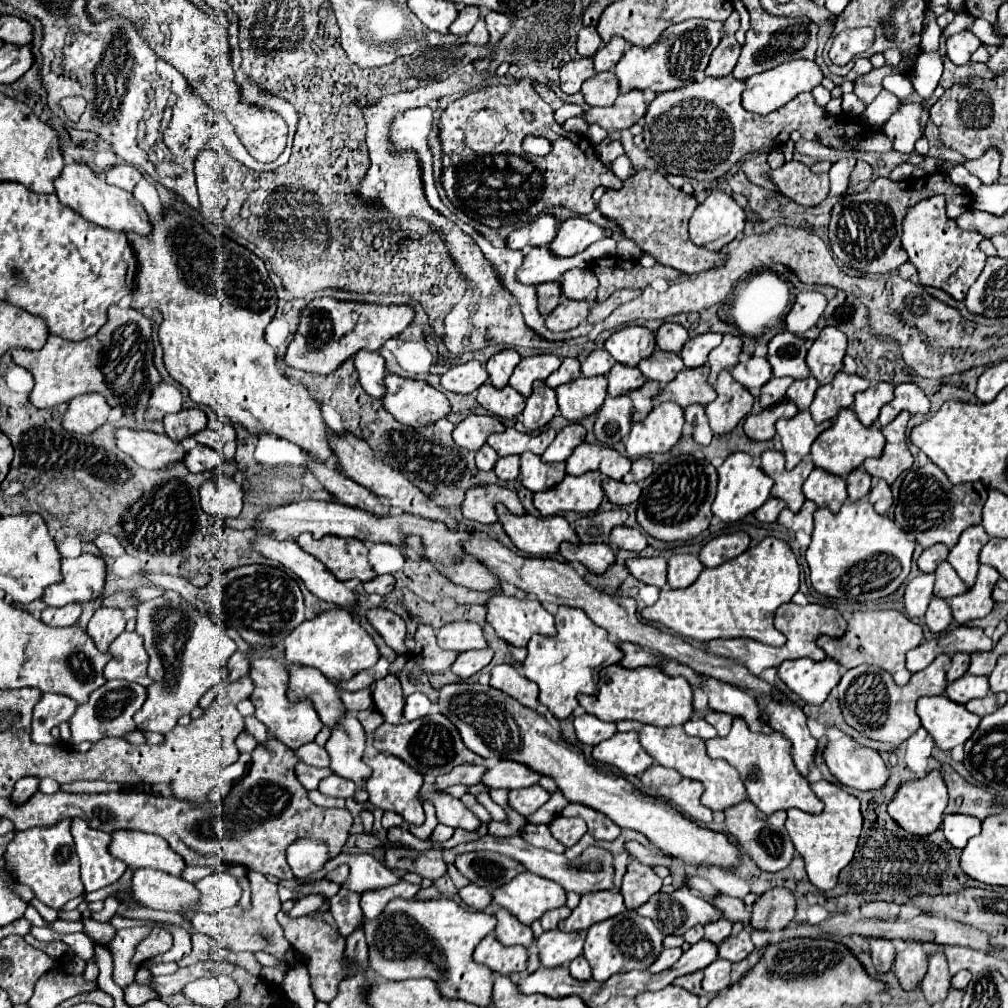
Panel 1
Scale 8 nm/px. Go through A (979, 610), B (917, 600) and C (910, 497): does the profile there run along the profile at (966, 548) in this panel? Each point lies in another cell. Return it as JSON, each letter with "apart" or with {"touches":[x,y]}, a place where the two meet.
{"A":{"touches":[976,576]},"B":"apart","C":{"touches":[962,532]}}

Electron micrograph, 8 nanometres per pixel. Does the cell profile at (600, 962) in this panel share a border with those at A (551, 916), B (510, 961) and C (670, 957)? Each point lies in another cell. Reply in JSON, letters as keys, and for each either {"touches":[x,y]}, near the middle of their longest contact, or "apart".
{"A":"apart","B":"apart","C":{"touches":[654,960]}}

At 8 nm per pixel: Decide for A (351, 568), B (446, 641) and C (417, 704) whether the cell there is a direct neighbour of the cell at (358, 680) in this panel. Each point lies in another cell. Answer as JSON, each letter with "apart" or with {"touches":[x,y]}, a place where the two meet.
{"A":"apart","B":"apart","C":"apart"}

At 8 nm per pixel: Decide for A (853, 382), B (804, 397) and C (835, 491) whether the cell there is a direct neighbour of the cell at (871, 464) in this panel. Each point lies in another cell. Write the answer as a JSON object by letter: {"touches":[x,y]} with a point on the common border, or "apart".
{"A":"apart","B":"apart","C":"apart"}

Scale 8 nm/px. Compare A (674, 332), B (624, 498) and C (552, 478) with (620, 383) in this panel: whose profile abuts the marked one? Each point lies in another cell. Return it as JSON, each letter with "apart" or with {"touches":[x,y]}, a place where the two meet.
{"A":"apart","B":"apart","C":"apart"}

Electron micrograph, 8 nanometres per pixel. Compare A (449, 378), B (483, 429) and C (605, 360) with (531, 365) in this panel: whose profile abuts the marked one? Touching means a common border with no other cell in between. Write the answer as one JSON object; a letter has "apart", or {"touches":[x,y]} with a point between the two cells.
{"A":"apart","B":"apart","C":"apart"}

